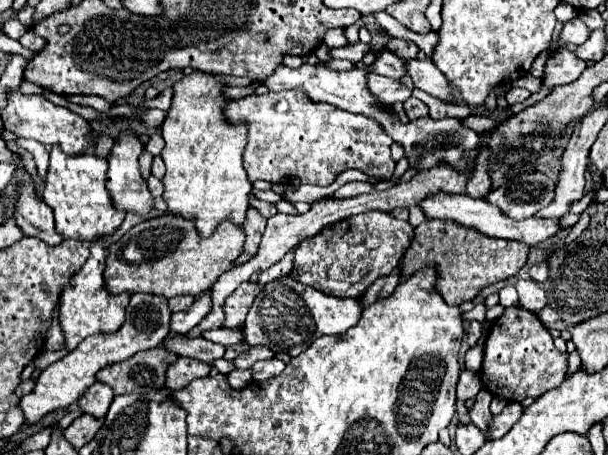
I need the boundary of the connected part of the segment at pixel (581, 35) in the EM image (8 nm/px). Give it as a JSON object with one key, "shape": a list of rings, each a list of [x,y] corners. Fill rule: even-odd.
{"shape":[[[571,19],[563,25],[561,33],[559,33],[559,47],[565,47],[567,43],[573,43],[573,45],[581,45],[587,41],[589,37],[589,29],[585,27],[585,23],[581,23],[579,19]]]}

